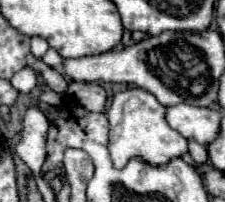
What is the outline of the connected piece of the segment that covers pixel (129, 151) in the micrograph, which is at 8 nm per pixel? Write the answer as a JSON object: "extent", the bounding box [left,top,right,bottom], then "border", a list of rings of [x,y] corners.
{"extent":[106,88,188,168],"border":[[[128,88],[114,94],[106,118],[110,122],[108,150],[114,168],[124,168],[132,158],[140,158],[150,166],[166,166],[170,160],[182,158],[188,152],[188,140],[166,124],[166,106],[158,104],[156,96],[142,88]]]}

